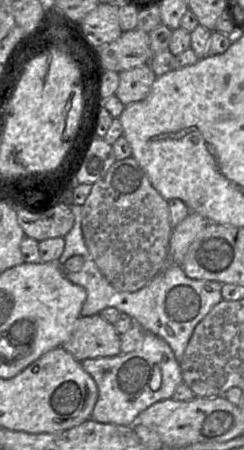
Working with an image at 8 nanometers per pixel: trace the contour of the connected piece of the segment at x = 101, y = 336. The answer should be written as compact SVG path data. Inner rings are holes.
M100 314L81 316L69 339L61 347L69 352L78 361L93 358L112 357L121 354L121 340L114 325L106 321Z

